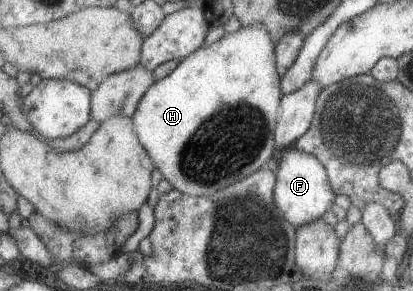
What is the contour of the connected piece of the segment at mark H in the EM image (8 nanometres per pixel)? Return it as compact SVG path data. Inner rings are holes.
M249 24L241 26L238 31L225 34L218 41L211 45L201 46L191 55L178 62L177 67L170 71L163 79L157 80L151 84L151 87L145 92L145 95L139 100L135 113L132 115L133 125L136 136L141 145L147 150L151 157L154 167L159 169L163 178L167 179L175 190L182 191L184 194L192 196L212 196L216 191L238 182L240 179L251 175L259 168L264 167L271 157L276 155L276 141L274 140L274 131L277 118L280 116L280 101L282 91L280 88L281 75L276 66L275 55L276 43L273 41L268 31L259 24Z

